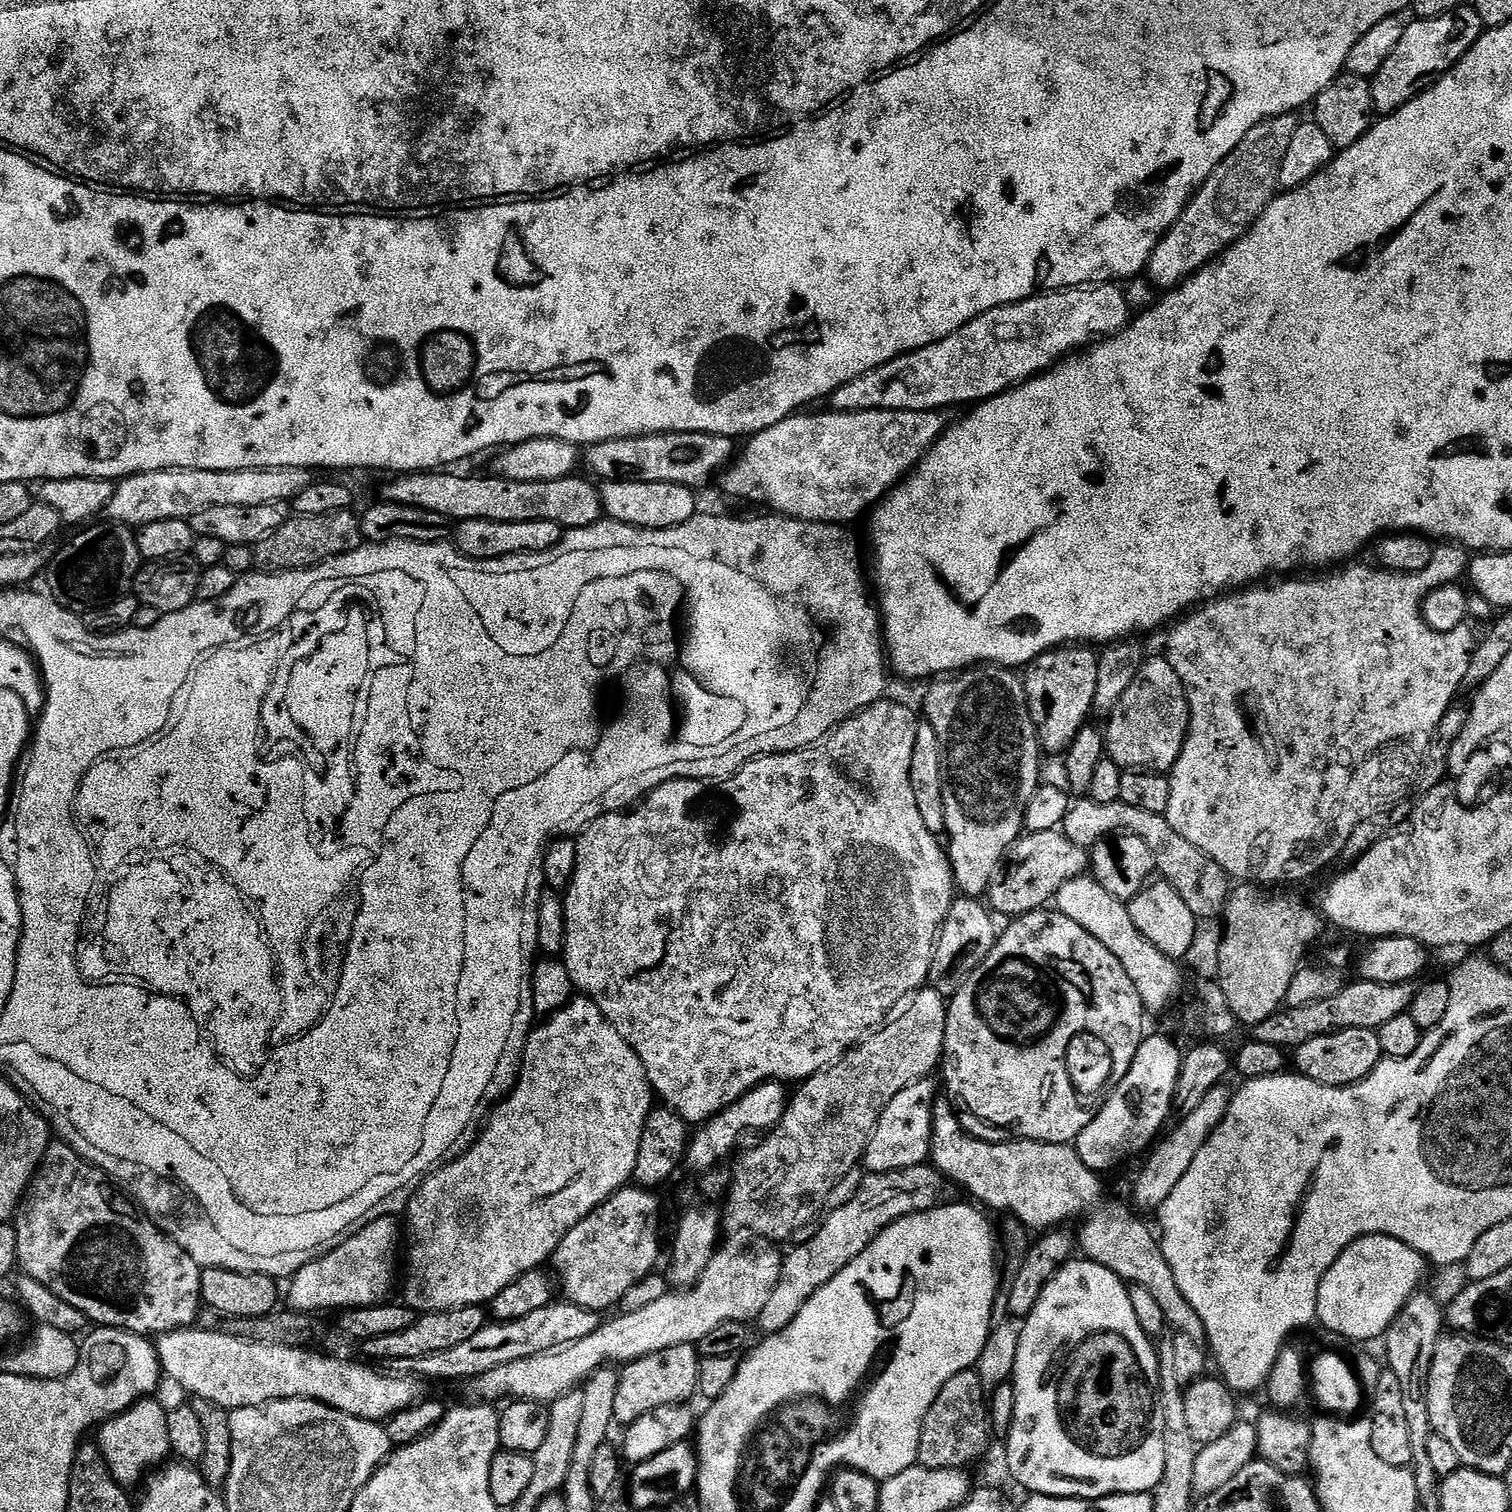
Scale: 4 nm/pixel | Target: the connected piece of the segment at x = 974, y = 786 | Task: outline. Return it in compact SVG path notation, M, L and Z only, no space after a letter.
M977 666L949 675L947 678L937 679L935 682L929 683L928 686L928 693L924 696L923 719L932 727L934 734L938 734L938 742L942 746L946 746L943 749L944 785L942 786L942 799L946 802L946 826L944 832L946 836L949 836L948 844L946 840L948 861L952 864L952 876L956 880L957 889L965 897L980 898L987 893L993 878L1001 871L1002 865L1005 863L1006 857L1011 852L1016 841L1025 835L1024 815L1026 814L1026 808L1030 806L1030 798L1034 798L1034 794L1042 783L1042 777L1040 777L1042 745L1040 743L1038 724L1037 721L1032 719L1028 709L1028 699L1026 698L1023 679L1013 669L1003 666Z

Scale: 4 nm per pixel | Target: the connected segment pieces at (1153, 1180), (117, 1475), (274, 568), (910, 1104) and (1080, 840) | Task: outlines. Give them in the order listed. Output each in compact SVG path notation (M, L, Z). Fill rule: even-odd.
M1224 1086L1210 1090L1210 1094L1206 1094L1206 1098L1202 1098L1201 1104L1196 1109L1190 1110L1190 1114L1179 1121L1181 1124L1172 1133L1169 1131L1147 1153L1147 1156L1149 1155L1148 1161L1145 1162L1144 1169L1137 1174L1136 1185L1132 1188L1132 1196L1136 1199L1137 1205L1135 1204L1135 1207L1137 1209L1152 1208L1152 1210L1158 1210L1162 1206L1162 1202L1166 1202L1166 1198L1170 1198L1174 1186L1178 1186L1178 1182L1182 1182L1182 1177L1185 1176L1186 1170L1190 1170L1194 1158L1198 1158L1198 1150L1202 1150L1202 1146L1206 1146L1210 1134L1214 1134L1214 1130L1218 1130L1218 1126L1226 1118L1232 1097L1233 1093L1227 1092Z
M145 1398L127 1408L120 1416L106 1420L99 1425L100 1449L106 1458L106 1466L110 1470L110 1474L114 1474L114 1478L120 1485L129 1486L128 1484L138 1482L140 1484L145 1479L144 1471L147 1468L155 1469L169 1459L172 1447L170 1446L168 1414L169 1409L163 1408L156 1398Z
M355 511L334 514L314 514L313 516L293 515L274 534L270 534L261 544L255 545L257 569L269 574L281 572L301 572L304 568L314 568L325 564L336 556L345 556L358 550L365 543L360 525L360 516Z
M935 1079L919 1080L910 1086L906 1086L906 1090L902 1090L898 1094L894 1094L894 1098L890 1098L890 1106L886 1106L886 1110L880 1112L880 1117L876 1123L876 1128L872 1132L872 1137L868 1139L868 1145L864 1151L862 1161L863 1167L868 1167L867 1171L872 1174L882 1172L897 1172L898 1170L906 1170L913 1168L919 1164L925 1163L932 1154L932 1115L936 1109L936 1101L938 1093L936 1093Z
M1080 798L1069 807L1062 831L1066 838L1070 838L1070 842L1089 850L1098 842L1121 834L1131 834L1142 838L1146 846L1154 850L1159 875L1167 883L1172 884L1174 890L1178 890L1182 902L1186 902L1190 914L1194 914L1197 921L1212 920L1215 916L1217 919L1228 904L1230 895L1228 872L1222 870L1222 866L1218 866L1214 858L1198 850L1198 846L1186 842L1186 838L1182 838L1182 834L1178 834L1178 830L1170 826L1167 815L1150 810L1138 810L1138 806L1124 804L1120 799L1112 804L1099 804L1090 798Z

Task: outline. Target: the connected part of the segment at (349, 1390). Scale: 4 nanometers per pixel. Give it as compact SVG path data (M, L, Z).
M199 1327L182 1328L178 1332L165 1332L163 1336L155 1341L156 1352L160 1356L160 1364L165 1377L168 1376L176 1384L181 1384L188 1392L193 1392L193 1397L205 1400L206 1402L214 1402L219 1408L231 1410L234 1408L245 1408L246 1406L262 1406L269 1404L275 1400L317 1400L320 1404L330 1406L334 1410L338 1410L342 1414L350 1414L354 1418L362 1418L363 1420L375 1420L377 1422L387 1422L394 1414L398 1414L402 1410L412 1408L415 1404L425 1399L426 1388L425 1381L414 1376L401 1376L393 1374L391 1371L379 1372L376 1368L367 1368L364 1364L355 1364L352 1360L339 1360L336 1356L323 1356L320 1352L312 1352L316 1350L305 1350L302 1348L287 1348L286 1346L262 1346L258 1342L246 1342L242 1338L230 1338L226 1334L218 1334L217 1332L201 1332Z

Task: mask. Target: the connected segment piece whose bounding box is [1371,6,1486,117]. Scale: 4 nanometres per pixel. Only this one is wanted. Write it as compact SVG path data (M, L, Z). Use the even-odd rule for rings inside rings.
M1472 6L1455 8L1445 16L1413 19L1394 54L1390 54L1390 58L1386 58L1386 63L1382 65L1382 70L1378 70L1378 74L1371 77L1377 113L1386 117L1397 112L1399 108L1406 106L1406 102L1432 87L1480 41L1485 31L1484 19Z

